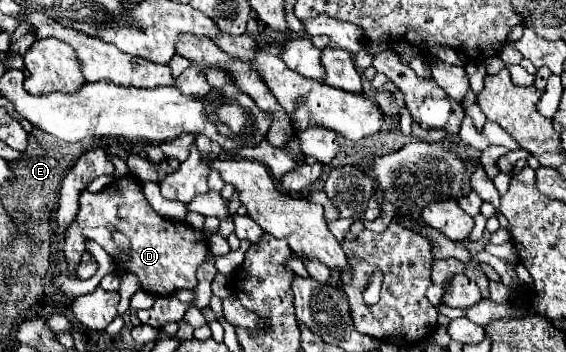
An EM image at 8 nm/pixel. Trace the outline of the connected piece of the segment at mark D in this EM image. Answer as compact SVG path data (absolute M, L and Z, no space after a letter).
M125 175L121 179L115 179L111 185L107 185L99 193L83 191L81 195L81 209L75 219L75 223L69 227L67 239L65 239L65 259L69 265L69 273L75 273L75 267L79 265L81 257L67 257L73 255L73 251L83 253L87 241L99 243L109 255L115 253L117 245L113 245L113 233L125 233L129 239L129 259L125 269L119 269L119 275L131 273L139 279L139 287L145 293L157 295L157 297L169 297L179 289L195 289L197 287L197 269L205 263L205 257L209 253L207 237L193 229L187 221L171 221L167 217L161 217L149 201L145 201L145 195L141 193L141 181L133 175Z

